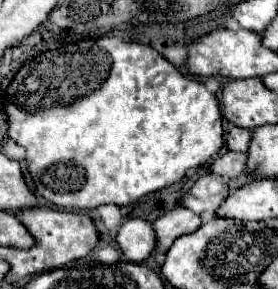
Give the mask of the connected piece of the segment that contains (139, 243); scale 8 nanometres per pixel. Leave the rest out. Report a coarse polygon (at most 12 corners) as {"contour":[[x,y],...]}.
{"contour":[[129,218],[117,246],[129,262],[145,262],[155,246],[151,222]]}

